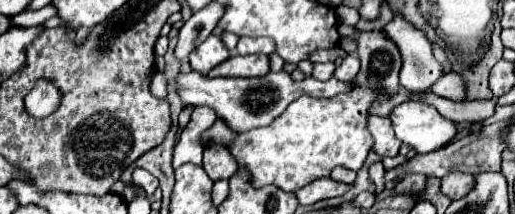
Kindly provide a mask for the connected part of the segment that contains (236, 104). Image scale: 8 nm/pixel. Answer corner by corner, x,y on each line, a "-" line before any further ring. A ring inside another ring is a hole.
192,71
186,75
184,73
178,75
178,91
186,105
212,107
216,117
222,119
234,133
242,133
272,123
272,119
276,119
292,101
296,101
302,95
334,97
338,93
350,91
350,83
336,81
334,77
328,81
318,81
312,77
304,81
294,81
286,71
268,73
264,77
216,77
216,79

